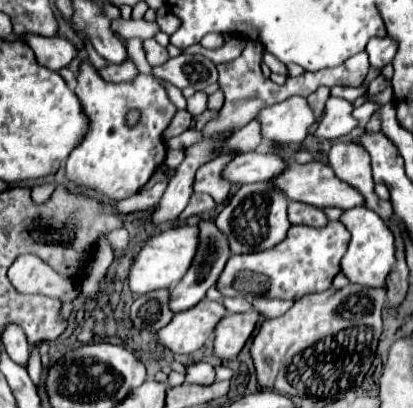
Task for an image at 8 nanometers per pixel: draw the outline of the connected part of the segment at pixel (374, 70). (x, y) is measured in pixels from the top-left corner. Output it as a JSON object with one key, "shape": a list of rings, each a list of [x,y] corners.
{"shape":[[[387,34],[387,36],[373,36],[367,44],[367,54],[369,54],[369,74],[367,74],[367,82],[371,82],[373,78],[377,78],[381,74],[381,68],[385,64],[389,64],[393,60],[397,52],[397,42]]]}

